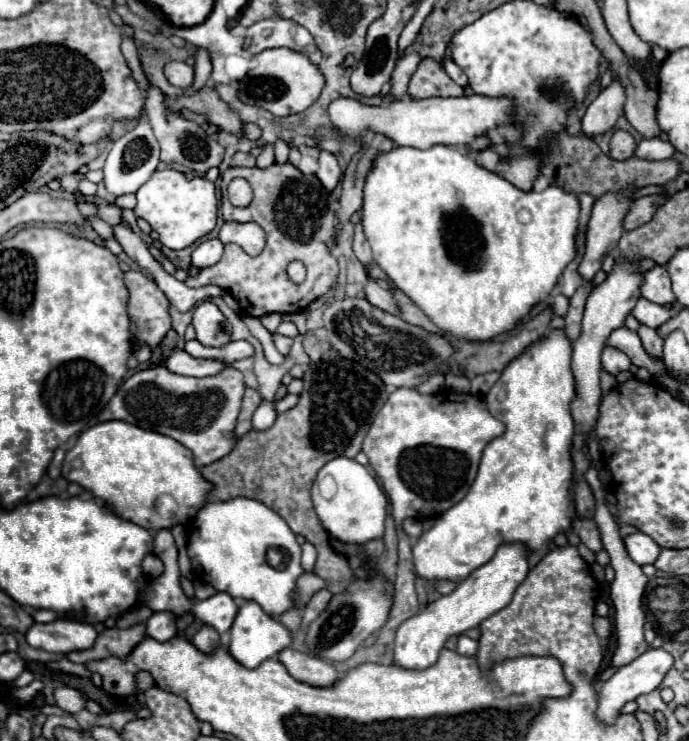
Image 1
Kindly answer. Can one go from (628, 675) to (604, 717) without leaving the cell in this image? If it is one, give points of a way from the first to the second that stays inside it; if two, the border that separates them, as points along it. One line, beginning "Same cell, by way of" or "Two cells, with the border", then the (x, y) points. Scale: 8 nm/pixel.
Same cell, by way of (615, 696)

